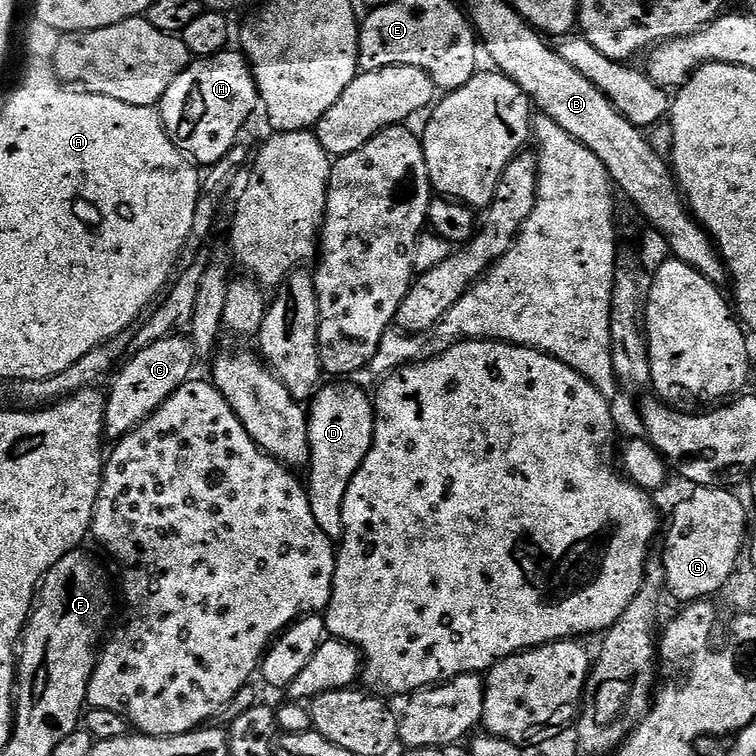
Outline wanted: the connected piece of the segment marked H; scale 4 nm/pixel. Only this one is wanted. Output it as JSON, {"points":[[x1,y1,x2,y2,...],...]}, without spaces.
{"points":[[232,51,193,59,182,74,174,78,158,105,160,121,174,146,200,166,211,166,226,158,237,147,236,139,248,119,261,107,252,65,243,51]]}

